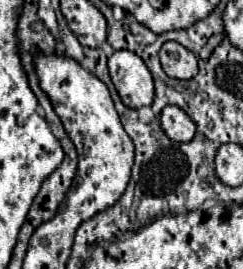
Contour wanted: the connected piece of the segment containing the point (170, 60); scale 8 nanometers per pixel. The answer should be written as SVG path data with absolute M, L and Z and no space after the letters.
M165 42L159 50L159 58L165 74L171 78L189 80L197 74L195 54L177 42Z

